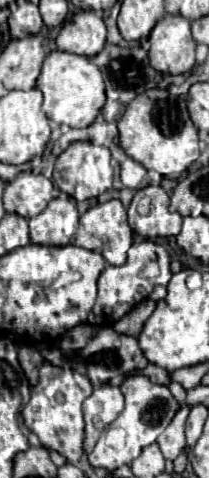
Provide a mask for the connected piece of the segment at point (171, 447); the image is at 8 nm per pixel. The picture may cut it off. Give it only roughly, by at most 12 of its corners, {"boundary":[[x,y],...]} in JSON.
{"boundary":[[182,404],[170,426],[156,440],[166,460],[186,444],[190,406]]}

